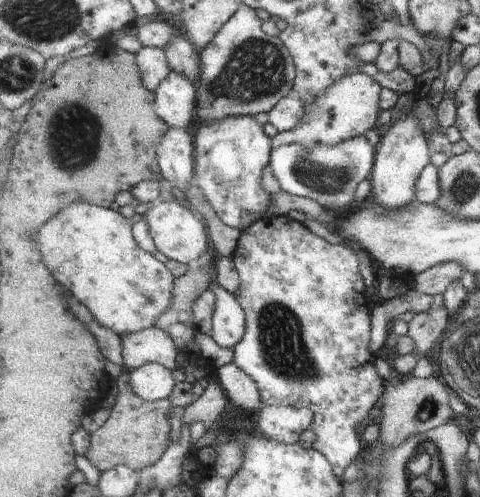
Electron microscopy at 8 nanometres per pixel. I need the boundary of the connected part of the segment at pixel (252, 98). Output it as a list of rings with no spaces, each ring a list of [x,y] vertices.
[[[240,8],[201,53],[202,67],[196,84],[197,126],[228,116],[270,113],[281,99],[293,95],[296,64],[281,37],[272,37],[262,28],[254,8]]]

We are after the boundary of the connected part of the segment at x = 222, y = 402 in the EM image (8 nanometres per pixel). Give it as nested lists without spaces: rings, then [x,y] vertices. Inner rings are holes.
[[[210,381],[203,396],[196,400],[195,404],[185,408],[181,422],[188,424],[189,428],[193,421],[204,422],[207,427],[214,426],[219,419],[219,414],[225,410],[228,399],[226,391],[219,381]]]

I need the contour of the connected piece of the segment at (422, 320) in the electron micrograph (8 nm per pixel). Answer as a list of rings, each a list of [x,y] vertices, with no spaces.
[[[445,306],[439,309],[431,307],[425,312],[413,315],[408,335],[415,341],[414,352],[427,354],[435,344],[442,341],[451,321],[452,317]]]

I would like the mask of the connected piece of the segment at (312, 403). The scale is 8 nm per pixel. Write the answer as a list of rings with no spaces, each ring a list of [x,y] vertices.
[[[267,216],[263,217],[253,224],[250,224],[242,231],[238,240],[237,248],[232,256],[233,262],[240,274],[240,289],[237,291],[235,298],[241,304],[246,312],[246,333],[243,335],[241,342],[234,347],[234,362],[239,368],[242,368],[257,383],[265,405],[289,405],[298,409],[309,409],[314,414],[312,427],[310,430],[316,436],[311,447],[322,455],[325,455],[332,464],[333,472],[338,476],[343,476],[345,468],[351,464],[359,464],[359,454],[361,454],[361,437],[357,434],[357,426],[363,422],[369,422],[371,410],[375,404],[380,402],[388,386],[385,386],[384,379],[378,373],[376,362],[379,359],[371,353],[371,310],[368,294],[365,292],[365,280],[361,276],[361,264],[353,248],[349,245],[336,245],[327,242],[325,238],[317,236],[305,227],[302,223],[293,220],[289,216]]]

